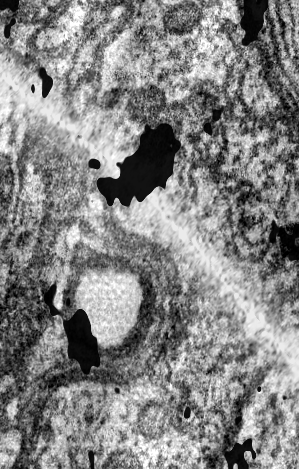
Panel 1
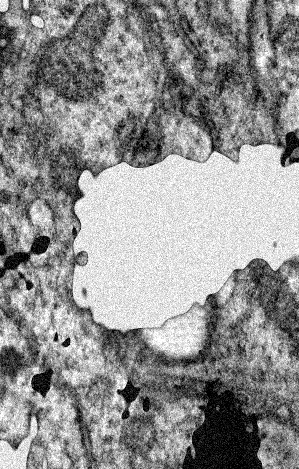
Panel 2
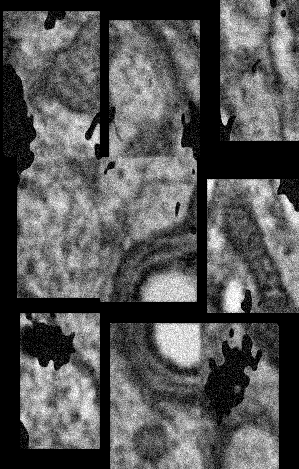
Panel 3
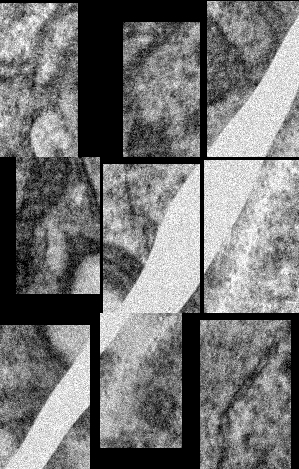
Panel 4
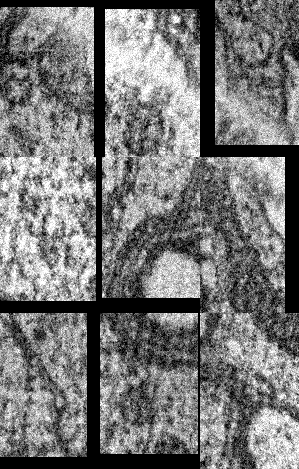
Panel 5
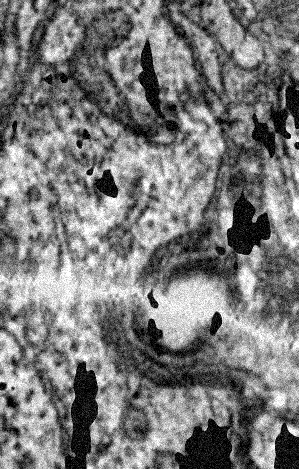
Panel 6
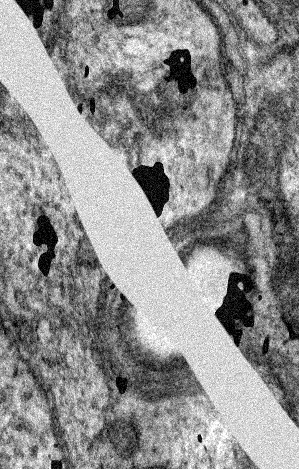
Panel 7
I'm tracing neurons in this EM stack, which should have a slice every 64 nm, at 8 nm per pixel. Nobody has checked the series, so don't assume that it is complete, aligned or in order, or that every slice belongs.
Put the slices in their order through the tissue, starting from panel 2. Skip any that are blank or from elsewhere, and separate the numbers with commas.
2, 3, 4, 5, 6, 7, 1

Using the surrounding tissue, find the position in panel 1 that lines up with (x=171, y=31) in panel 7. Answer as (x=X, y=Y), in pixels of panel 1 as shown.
(x=152, y=48)

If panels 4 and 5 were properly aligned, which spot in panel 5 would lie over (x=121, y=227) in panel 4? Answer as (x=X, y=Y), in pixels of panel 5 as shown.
(x=145, y=202)

